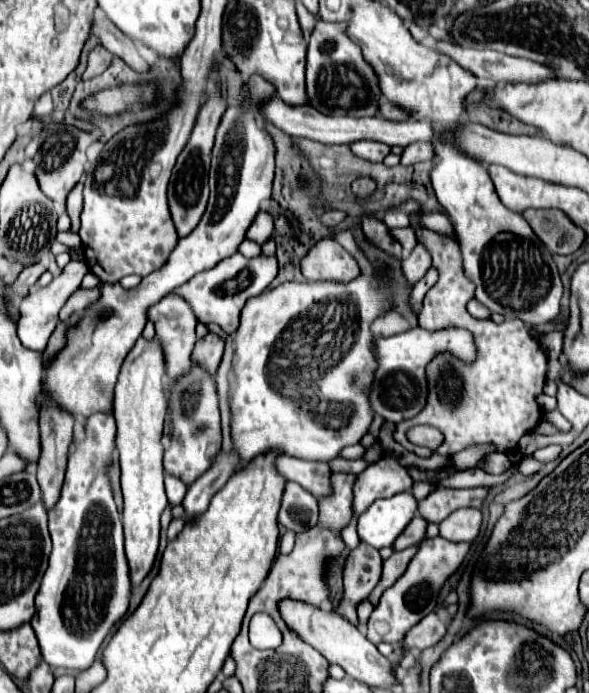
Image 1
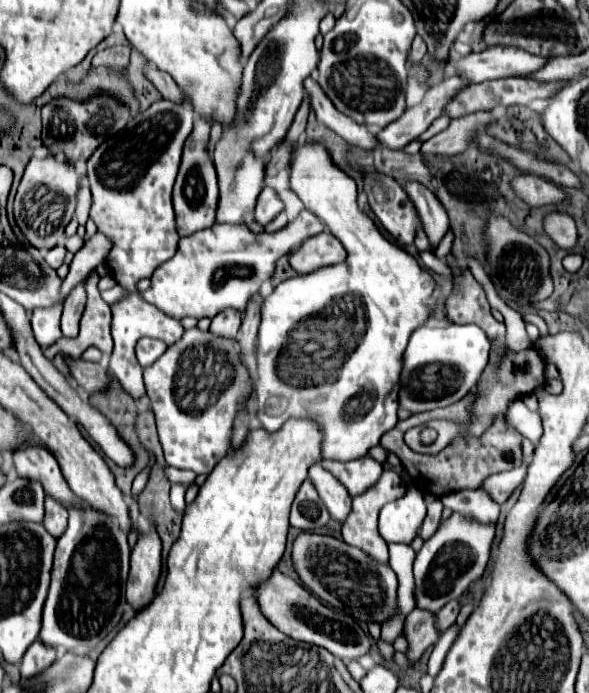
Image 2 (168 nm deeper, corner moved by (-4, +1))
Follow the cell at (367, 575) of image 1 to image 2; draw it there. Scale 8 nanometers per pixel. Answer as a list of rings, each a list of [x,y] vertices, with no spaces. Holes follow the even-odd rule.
[[[384,470],[382,476],[380,476],[380,480],[368,492],[364,492],[358,498],[354,498],[352,512],[348,514],[348,518],[344,522],[344,528],[342,528],[342,540],[346,544],[352,544],[354,548],[360,548],[362,552],[368,552],[368,556],[372,556],[376,562],[388,564],[388,544],[380,538],[378,526],[376,526],[378,524],[378,512],[382,510],[384,504],[400,498],[404,492],[406,492],[406,482],[396,472]]]

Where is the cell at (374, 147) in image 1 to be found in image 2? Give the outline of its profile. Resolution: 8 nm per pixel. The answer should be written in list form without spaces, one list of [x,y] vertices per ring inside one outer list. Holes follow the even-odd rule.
[[[450,76],[438,86],[432,86],[420,104],[406,108],[406,112],[398,120],[394,120],[376,134],[378,144],[392,150],[402,150],[442,114],[448,100],[458,92],[458,88],[464,88],[466,84],[468,82],[460,80],[458,76]]]

